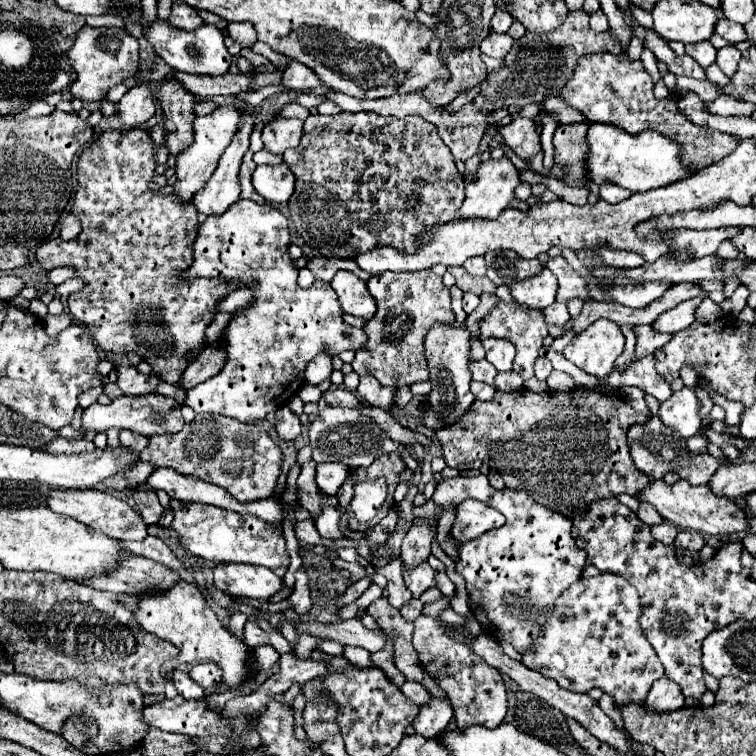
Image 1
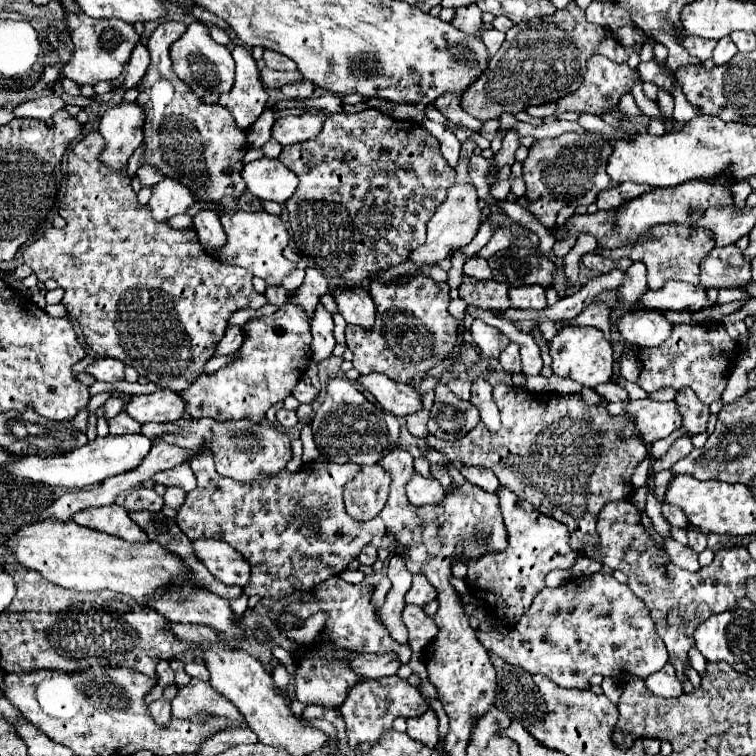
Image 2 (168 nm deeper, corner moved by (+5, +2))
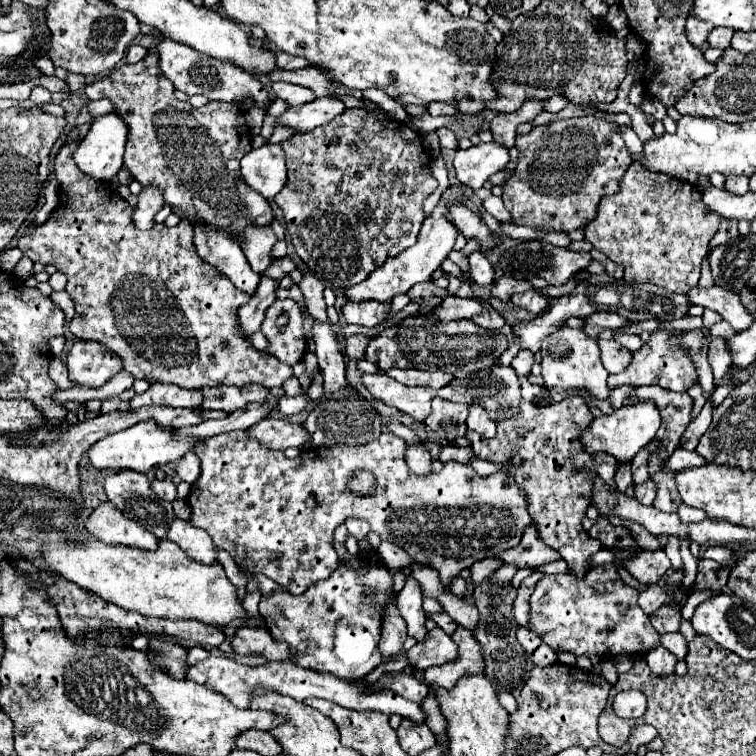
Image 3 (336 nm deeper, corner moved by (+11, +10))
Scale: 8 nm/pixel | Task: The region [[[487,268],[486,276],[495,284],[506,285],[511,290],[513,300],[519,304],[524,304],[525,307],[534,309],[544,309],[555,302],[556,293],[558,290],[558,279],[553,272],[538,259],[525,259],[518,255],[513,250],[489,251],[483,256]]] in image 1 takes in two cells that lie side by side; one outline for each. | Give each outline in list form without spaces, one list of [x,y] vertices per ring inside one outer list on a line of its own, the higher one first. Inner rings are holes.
[[[513,250],[489,251],[483,256],[487,268],[486,276],[495,284],[510,285],[529,276],[537,276],[543,268],[538,259],[525,259]]]
[[[546,267],[537,276],[529,276],[510,285],[511,296],[519,304],[534,309],[544,309],[555,302],[558,279]]]

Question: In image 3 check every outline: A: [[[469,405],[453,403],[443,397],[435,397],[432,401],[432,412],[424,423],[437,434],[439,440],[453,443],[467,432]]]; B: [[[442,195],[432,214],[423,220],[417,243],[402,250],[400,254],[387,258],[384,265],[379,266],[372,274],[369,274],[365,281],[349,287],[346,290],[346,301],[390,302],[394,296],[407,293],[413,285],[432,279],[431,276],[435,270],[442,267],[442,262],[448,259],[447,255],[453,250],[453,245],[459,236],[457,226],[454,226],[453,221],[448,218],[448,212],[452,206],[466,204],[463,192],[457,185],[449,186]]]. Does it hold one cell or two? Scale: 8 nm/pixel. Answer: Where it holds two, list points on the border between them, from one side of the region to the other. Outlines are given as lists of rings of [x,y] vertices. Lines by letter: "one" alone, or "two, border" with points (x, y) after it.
A: one
B: one

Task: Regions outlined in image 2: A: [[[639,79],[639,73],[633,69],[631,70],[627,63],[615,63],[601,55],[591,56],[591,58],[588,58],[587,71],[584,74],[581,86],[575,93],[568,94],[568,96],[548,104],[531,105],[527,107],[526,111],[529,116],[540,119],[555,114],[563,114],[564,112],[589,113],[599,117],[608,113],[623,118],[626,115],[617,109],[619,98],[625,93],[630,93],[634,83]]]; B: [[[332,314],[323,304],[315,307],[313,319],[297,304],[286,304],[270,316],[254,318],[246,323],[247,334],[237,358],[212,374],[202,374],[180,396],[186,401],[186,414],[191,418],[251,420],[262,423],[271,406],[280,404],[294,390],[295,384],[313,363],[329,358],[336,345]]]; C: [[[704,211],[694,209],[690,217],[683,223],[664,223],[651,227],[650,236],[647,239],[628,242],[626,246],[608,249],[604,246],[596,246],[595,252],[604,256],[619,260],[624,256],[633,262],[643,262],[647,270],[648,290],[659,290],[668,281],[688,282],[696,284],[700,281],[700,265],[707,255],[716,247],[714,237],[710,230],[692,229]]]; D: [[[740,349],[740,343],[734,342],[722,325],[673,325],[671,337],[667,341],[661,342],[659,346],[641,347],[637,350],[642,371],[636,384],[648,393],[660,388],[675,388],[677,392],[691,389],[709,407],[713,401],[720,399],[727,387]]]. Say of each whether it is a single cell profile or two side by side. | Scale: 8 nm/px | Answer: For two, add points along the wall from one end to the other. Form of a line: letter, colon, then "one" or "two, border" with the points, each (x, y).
A: one
B: two, border (311, 319), (309, 321), (309, 331), (311, 334), (309, 354), (311, 362)
C: one
D: one

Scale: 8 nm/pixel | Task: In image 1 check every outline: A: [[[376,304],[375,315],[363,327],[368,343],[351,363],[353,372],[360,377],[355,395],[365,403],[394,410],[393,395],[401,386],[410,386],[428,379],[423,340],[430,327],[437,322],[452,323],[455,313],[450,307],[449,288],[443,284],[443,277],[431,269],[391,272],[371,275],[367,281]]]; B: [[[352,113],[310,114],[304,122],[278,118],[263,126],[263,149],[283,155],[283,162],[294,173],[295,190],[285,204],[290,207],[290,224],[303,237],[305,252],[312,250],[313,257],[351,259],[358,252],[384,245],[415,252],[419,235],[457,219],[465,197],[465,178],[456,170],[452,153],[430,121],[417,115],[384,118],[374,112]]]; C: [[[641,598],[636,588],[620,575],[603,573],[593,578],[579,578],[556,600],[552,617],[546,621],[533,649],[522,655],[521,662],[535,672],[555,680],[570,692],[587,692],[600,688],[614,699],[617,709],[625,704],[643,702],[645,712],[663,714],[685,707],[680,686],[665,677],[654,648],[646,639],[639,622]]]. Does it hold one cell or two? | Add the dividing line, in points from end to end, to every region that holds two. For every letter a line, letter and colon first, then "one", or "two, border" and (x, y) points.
A: two, border (360, 376), (371, 374), (384, 386), (391, 386), (395, 389)
B: two, border (303, 122), (298, 143), (287, 149), (283, 154)
C: two, border (664, 677), (660, 677), (649, 688), (643, 701)

